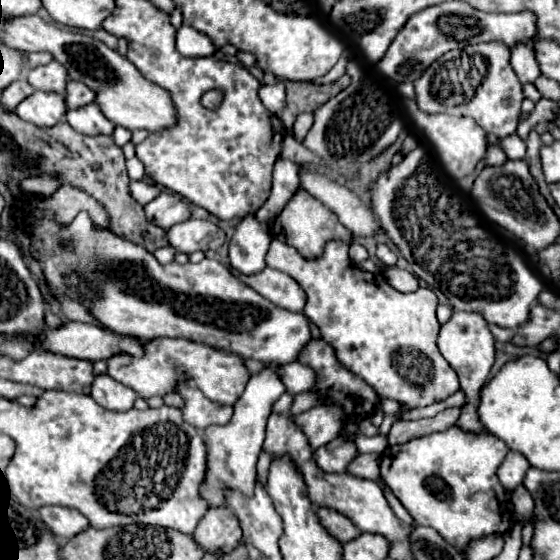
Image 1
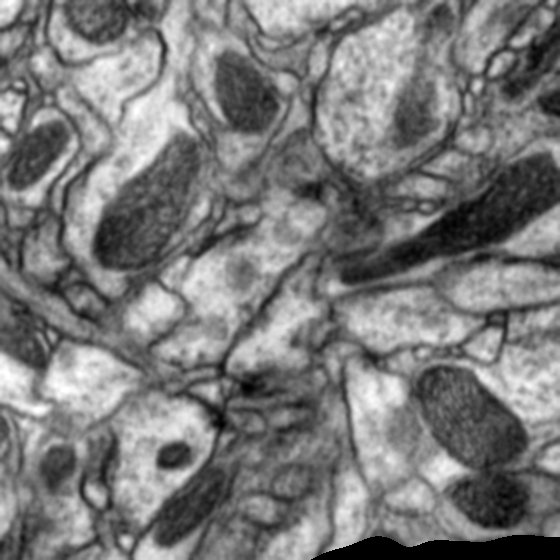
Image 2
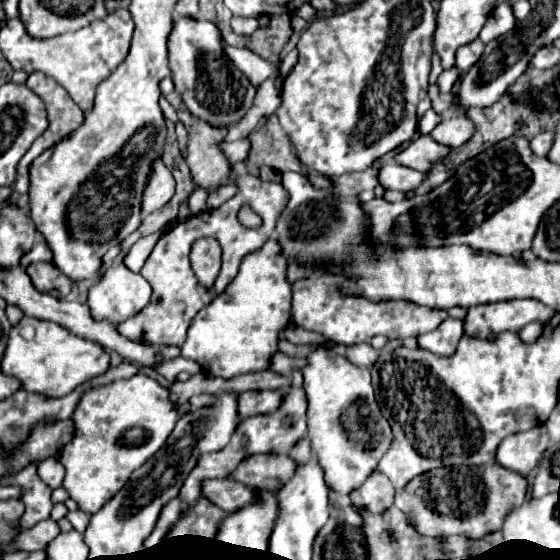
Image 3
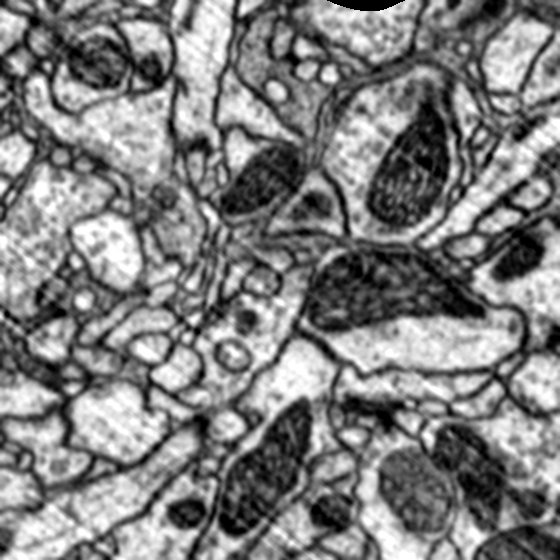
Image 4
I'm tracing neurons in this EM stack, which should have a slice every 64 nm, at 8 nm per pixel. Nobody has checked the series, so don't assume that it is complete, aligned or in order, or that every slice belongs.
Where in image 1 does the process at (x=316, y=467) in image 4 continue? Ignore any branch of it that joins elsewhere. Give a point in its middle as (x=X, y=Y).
(x=333, y=457)

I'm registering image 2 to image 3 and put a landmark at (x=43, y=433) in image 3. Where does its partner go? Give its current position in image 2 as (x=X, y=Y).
(x=87, y=456)

